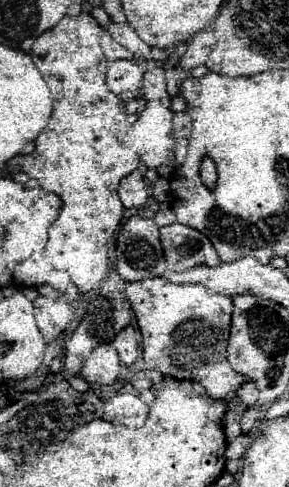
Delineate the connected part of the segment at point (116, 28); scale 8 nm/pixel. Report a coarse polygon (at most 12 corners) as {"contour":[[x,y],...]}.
{"contour":[[111,22],[105,32],[133,54],[163,58],[129,24]]}

